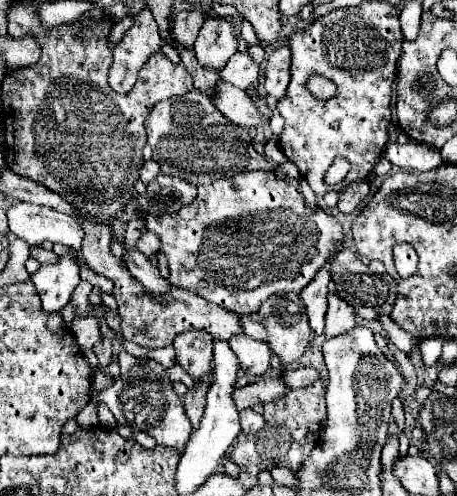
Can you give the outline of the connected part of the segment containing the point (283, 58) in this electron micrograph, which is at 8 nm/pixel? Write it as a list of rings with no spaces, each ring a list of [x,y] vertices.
[[[277,48],[273,54],[269,54],[265,62],[265,90],[275,100],[281,100],[287,92],[289,84],[289,64],[291,64],[291,52],[289,48]]]

